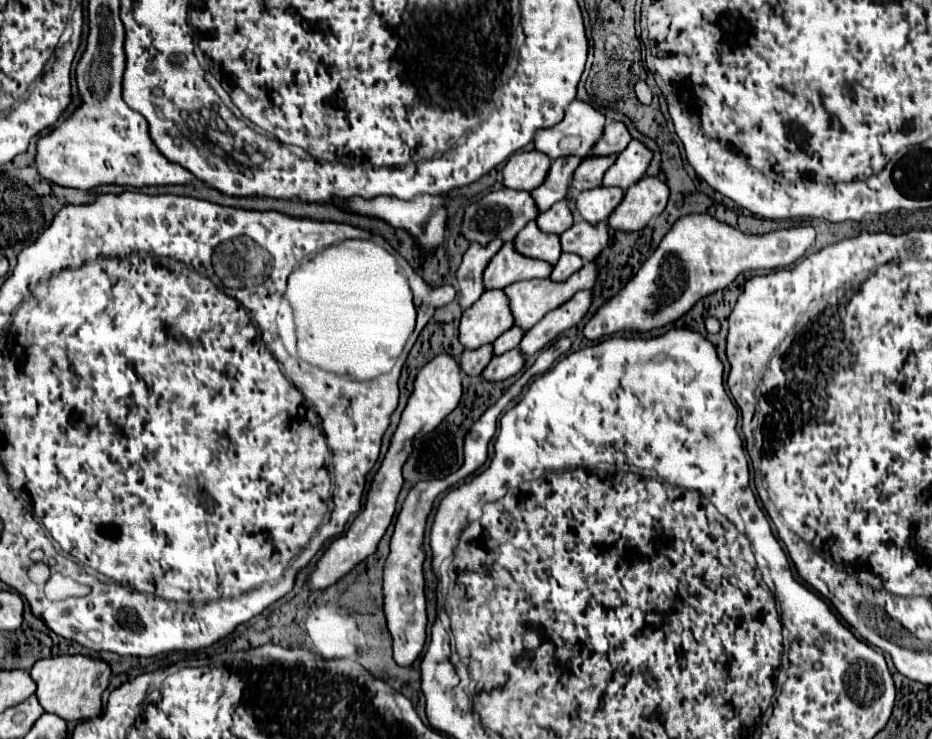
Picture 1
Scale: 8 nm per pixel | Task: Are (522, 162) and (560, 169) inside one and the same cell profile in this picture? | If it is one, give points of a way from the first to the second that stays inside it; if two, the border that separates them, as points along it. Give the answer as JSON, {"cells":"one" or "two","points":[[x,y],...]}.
{"cells":"two","points":[[530,192],[536,189],[536,187],[542,185],[544,179],[546,179],[546,175],[548,174],[548,169],[550,168],[551,161]]}

